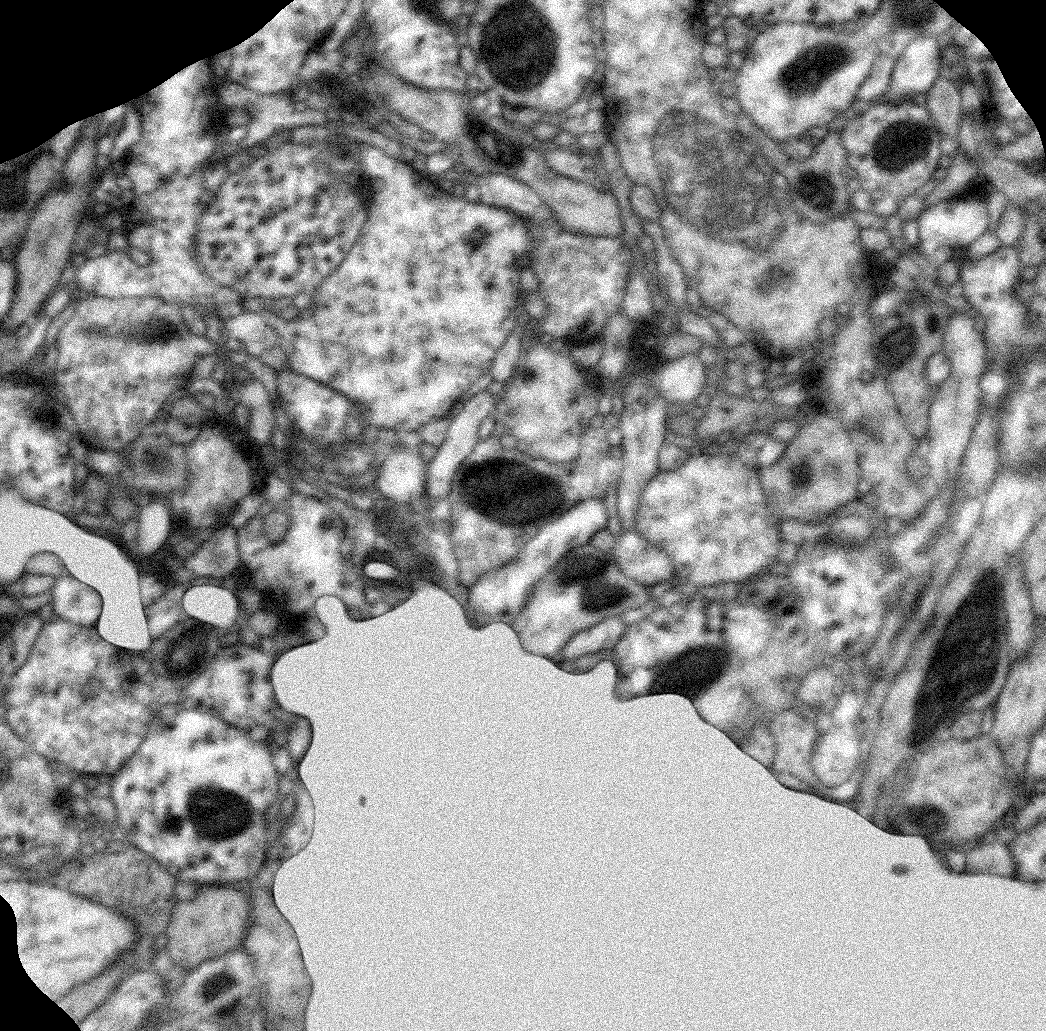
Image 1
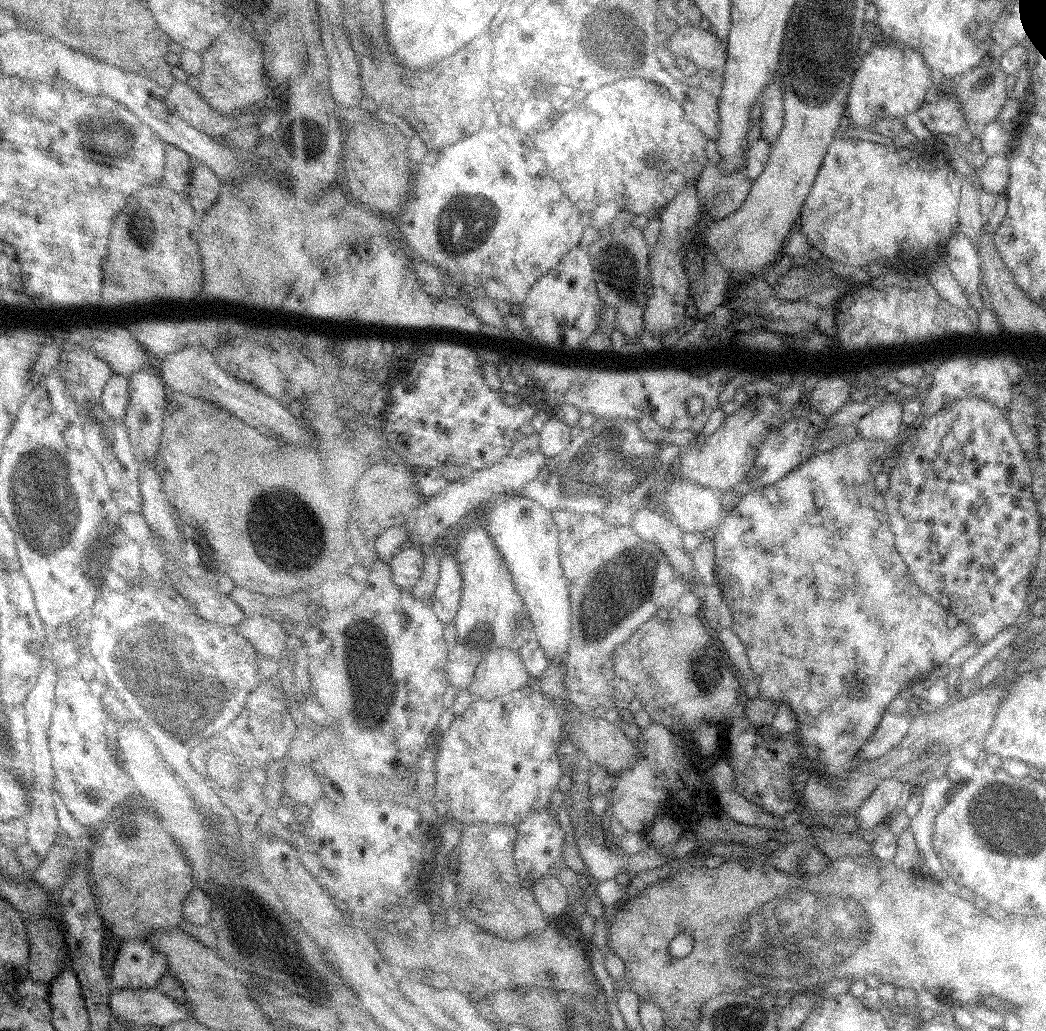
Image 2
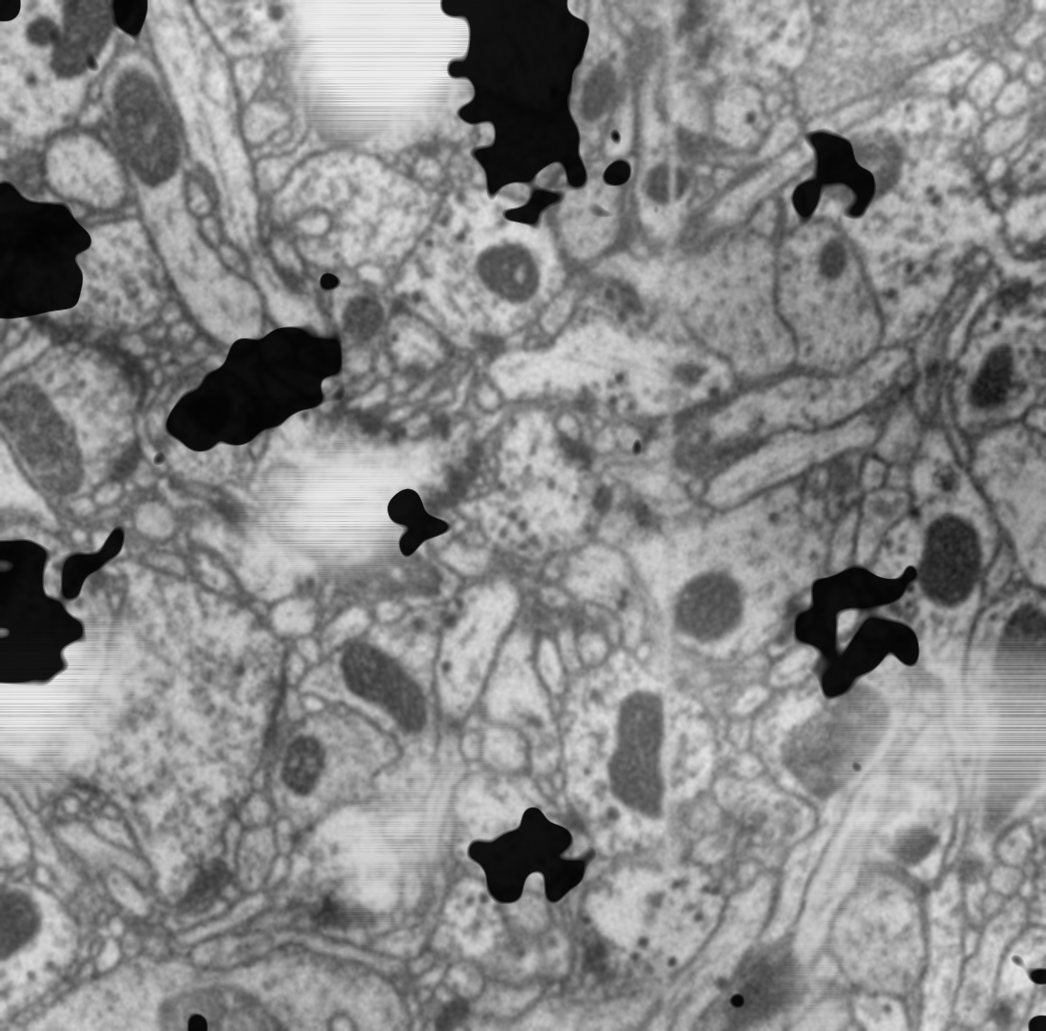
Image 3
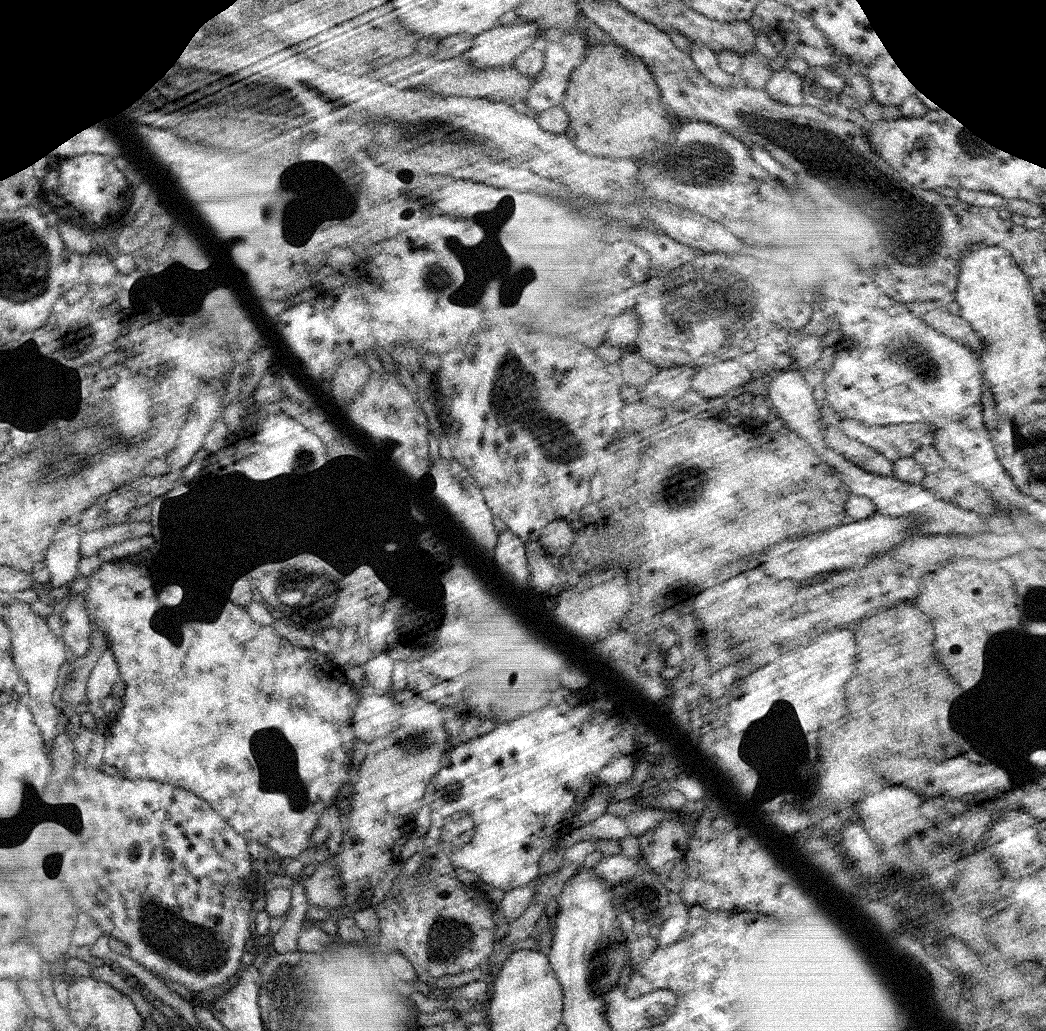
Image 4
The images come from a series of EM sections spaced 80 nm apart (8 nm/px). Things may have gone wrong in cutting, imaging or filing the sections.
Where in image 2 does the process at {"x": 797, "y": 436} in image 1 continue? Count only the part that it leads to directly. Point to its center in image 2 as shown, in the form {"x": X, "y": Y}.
{"x": 489, "y": 892}

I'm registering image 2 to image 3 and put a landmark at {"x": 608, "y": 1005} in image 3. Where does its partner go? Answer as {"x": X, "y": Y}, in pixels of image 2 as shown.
{"x": 415, "y": 937}

